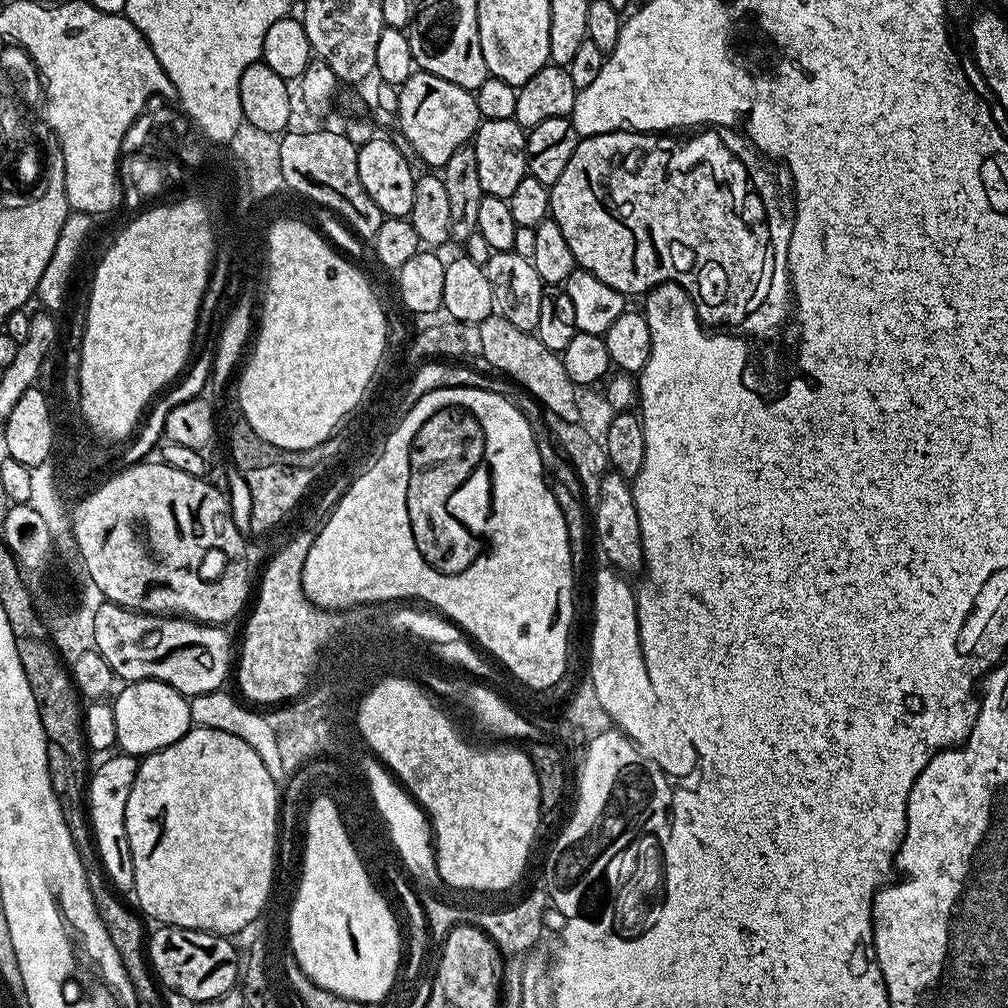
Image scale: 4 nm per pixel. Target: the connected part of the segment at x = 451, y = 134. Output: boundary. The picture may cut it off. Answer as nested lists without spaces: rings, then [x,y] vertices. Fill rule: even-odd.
[[[413,71],[412,77],[399,85],[400,101],[395,115],[400,119],[400,132],[408,139],[408,144],[429,164],[429,169],[440,170],[449,161],[456,150],[467,145],[475,137],[476,129],[482,123],[475,95],[462,86],[454,86],[454,82],[446,82],[446,78],[438,78],[429,72]]]

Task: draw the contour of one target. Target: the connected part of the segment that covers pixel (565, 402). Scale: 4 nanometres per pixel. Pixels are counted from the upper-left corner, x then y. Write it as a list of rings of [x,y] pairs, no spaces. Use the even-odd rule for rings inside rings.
[[[498,314],[487,316],[479,324],[478,335],[482,338],[482,360],[489,364],[489,369],[497,368],[513,384],[523,391],[529,392],[535,400],[551,415],[566,418],[566,422],[578,424],[578,385],[566,374],[563,359],[557,353],[546,350],[535,334],[526,330],[518,330],[514,322],[506,322]]]

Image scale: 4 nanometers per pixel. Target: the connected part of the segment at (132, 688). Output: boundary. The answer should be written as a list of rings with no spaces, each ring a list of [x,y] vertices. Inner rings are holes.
[[[137,680],[123,685],[112,704],[114,722],[118,722],[116,742],[121,753],[143,758],[150,752],[178,742],[193,727],[188,700],[161,680]]]

